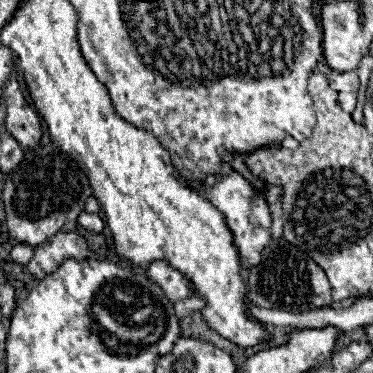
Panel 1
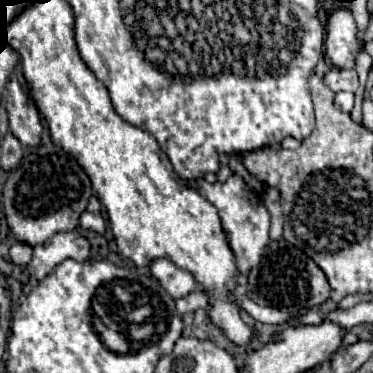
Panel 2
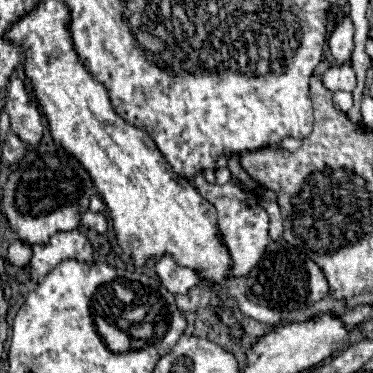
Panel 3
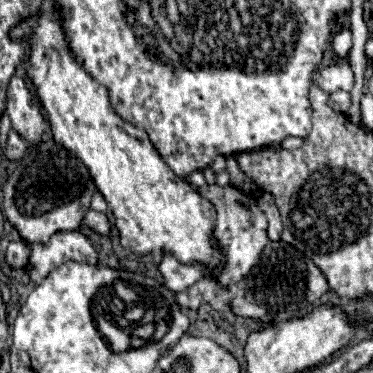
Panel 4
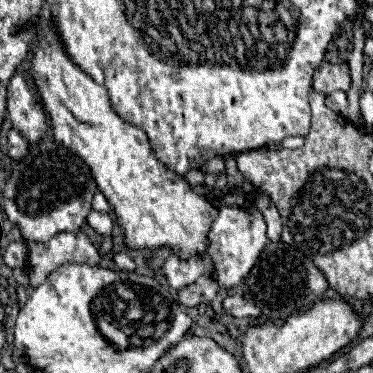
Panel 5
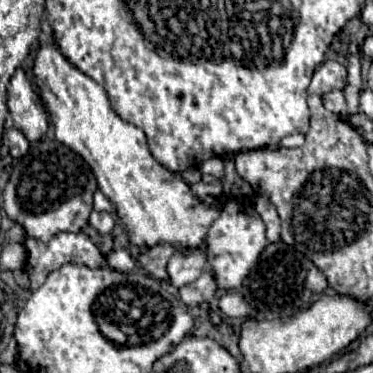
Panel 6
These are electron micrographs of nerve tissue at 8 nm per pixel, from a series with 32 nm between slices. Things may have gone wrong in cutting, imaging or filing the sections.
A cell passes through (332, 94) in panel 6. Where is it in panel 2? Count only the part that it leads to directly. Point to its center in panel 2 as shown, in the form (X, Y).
(345, 101)

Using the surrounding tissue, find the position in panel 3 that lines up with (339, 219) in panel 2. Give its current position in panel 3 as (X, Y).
(339, 219)

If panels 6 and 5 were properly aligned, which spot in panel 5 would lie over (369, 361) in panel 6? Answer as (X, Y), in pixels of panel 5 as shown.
(369, 361)

